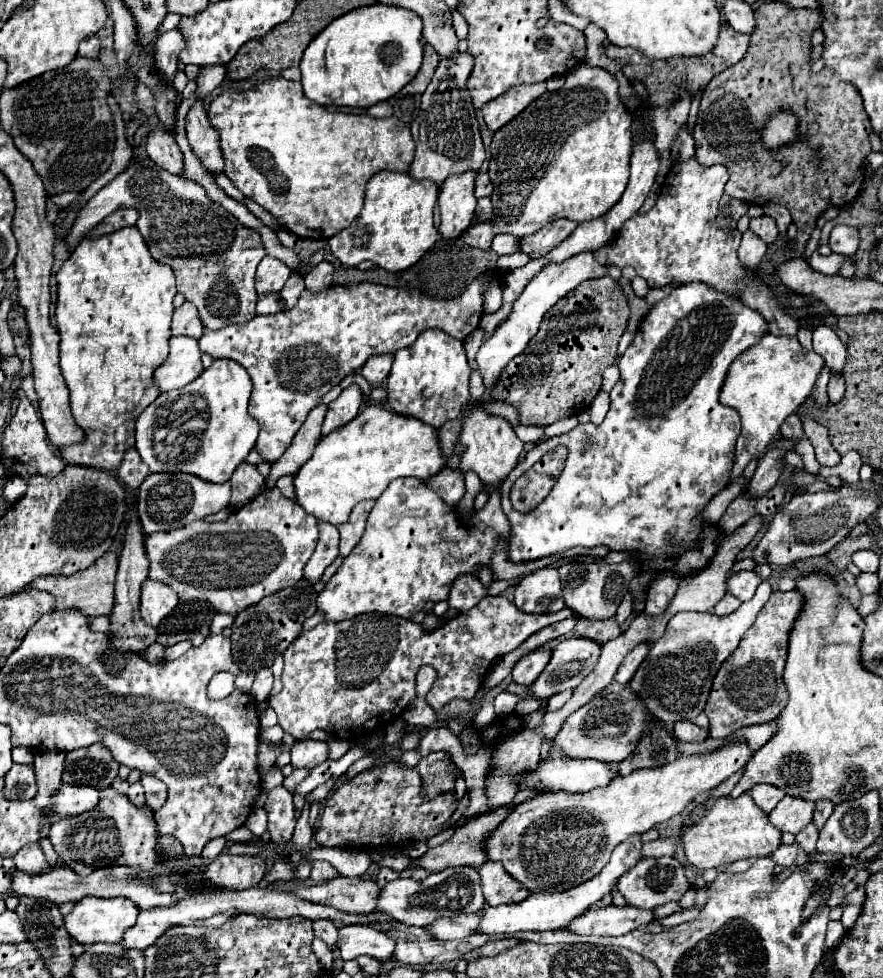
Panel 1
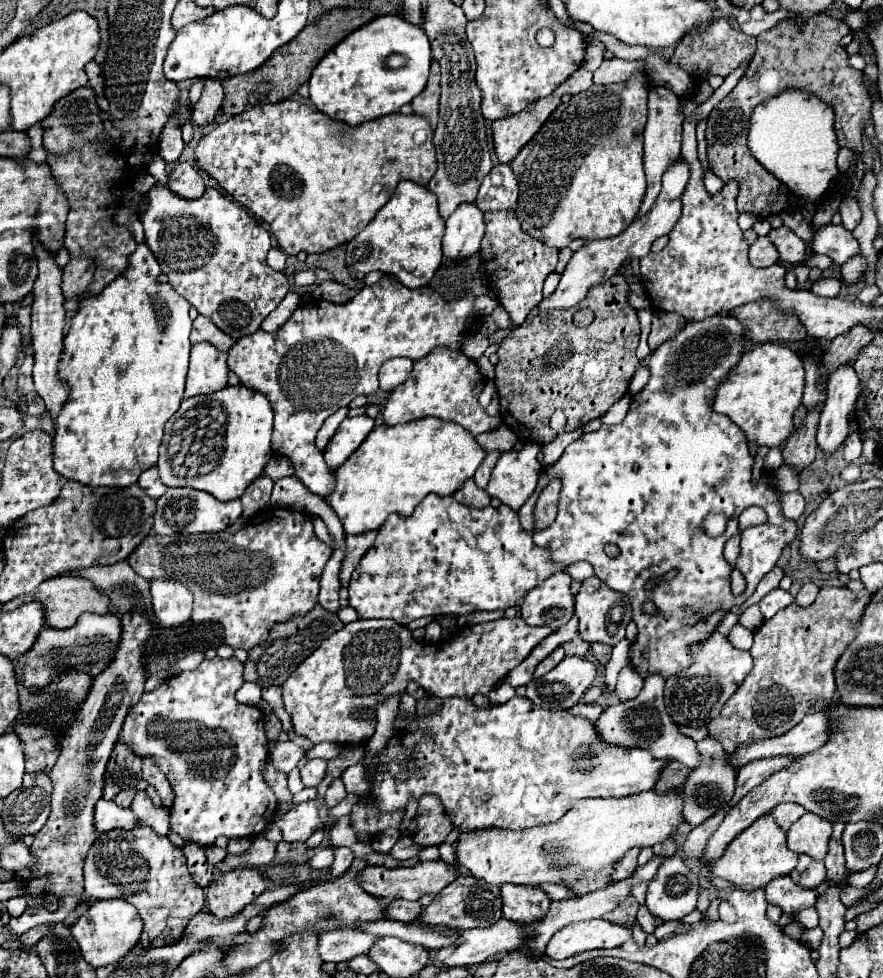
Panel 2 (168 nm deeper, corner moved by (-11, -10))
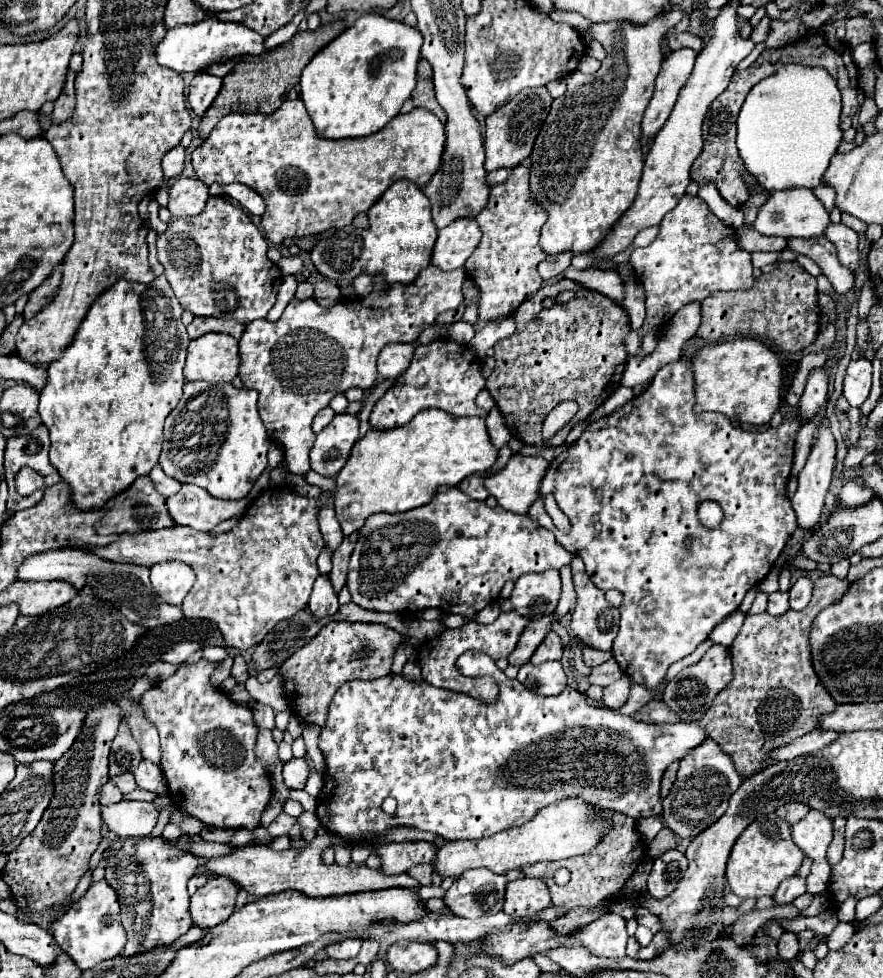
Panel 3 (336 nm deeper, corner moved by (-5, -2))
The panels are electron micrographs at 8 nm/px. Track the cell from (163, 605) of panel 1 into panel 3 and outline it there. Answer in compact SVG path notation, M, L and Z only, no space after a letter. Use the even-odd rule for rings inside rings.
M168 560L158 562L150 568L150 580L154 590L166 598L166 602L180 606L184 596L194 584L194 572L186 562L180 560Z

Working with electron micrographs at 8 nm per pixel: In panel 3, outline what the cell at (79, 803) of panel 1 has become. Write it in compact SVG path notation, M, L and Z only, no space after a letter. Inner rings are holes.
M118 802L102 808L102 820L108 830L118 832L122 838L142 838L152 834L158 810L152 802Z

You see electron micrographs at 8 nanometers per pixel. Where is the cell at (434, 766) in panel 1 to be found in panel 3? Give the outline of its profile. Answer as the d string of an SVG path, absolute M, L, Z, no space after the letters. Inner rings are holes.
M402 842L402 844L382 844L374 848L380 858L380 870L384 874L404 874L412 866L430 864L436 854L432 842Z

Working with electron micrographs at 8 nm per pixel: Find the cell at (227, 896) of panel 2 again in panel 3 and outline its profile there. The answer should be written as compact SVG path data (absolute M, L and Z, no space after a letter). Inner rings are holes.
M208 878L206 886L190 898L192 926L214 928L224 922L232 912L238 896L238 886L228 878Z

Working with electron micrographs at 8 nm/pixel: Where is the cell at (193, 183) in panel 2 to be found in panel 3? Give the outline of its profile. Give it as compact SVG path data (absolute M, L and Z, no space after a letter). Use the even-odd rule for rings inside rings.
M192 178L174 180L174 184L168 188L168 192L170 192L168 210L174 218L202 214L206 202L208 202L208 196L210 196L208 186L204 182L192 180Z

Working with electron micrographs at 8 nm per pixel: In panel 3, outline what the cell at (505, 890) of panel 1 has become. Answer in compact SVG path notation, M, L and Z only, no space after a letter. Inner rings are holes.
M518 878L508 882L504 912L510 916L534 916L550 906L550 892L542 878Z

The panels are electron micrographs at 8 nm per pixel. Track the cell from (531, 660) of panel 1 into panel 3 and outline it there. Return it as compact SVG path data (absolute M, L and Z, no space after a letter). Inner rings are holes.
M550 630L546 634L546 638L542 640L542 644L536 648L536 654L530 658L530 662L532 664L544 664L548 660L560 660L562 652L564 652L564 646L562 646L560 636Z

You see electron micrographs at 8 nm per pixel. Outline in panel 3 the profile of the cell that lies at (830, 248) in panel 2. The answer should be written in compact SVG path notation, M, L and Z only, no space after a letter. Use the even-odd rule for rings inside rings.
M790 188L776 190L770 198L760 206L758 216L754 220L754 228L764 236L784 236L784 238L816 238L824 234L826 224L830 222L828 212L820 204L820 200L806 188Z

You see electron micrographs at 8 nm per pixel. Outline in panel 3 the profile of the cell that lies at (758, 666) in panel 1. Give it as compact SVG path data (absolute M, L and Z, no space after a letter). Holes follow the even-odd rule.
M832 574L820 576L814 580L814 596L804 610L788 610L782 616L770 616L768 612L746 616L738 636L728 648L734 664L734 678L714 698L700 722L706 722L710 738L734 760L742 778L764 770L766 764L762 762L766 762L766 754L812 732L822 714L836 710L836 702L818 682L810 666L808 630L816 614L834 604L846 592L848 584L848 580L840 580Z

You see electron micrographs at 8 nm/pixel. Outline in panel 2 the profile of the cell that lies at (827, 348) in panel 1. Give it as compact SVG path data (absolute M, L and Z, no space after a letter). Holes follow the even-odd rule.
M840 364L828 374L828 398L820 414L818 446L826 454L836 454L848 434L848 414L860 396L860 380L852 364Z

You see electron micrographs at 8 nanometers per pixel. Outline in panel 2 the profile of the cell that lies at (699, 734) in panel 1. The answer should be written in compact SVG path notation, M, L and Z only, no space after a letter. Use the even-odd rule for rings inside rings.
M708 736L700 740L698 750L704 762L690 772L684 784L684 818L692 826L698 826L706 818L710 818L716 810L720 810L720 806L728 802L728 798L732 798L734 782L736 782L736 770L728 770L728 766L724 766L724 748L720 742L716 742L716 738Z

